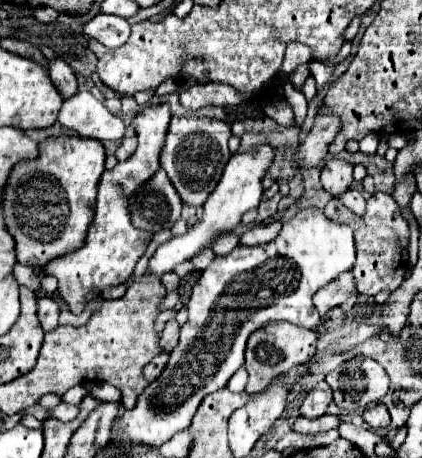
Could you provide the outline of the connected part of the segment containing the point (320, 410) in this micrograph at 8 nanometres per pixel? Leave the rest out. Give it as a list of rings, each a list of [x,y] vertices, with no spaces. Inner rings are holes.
[[[320,382],[320,384],[316,384],[316,388],[312,388],[306,394],[306,398],[300,406],[300,414],[304,418],[320,418],[322,414],[326,414],[326,408],[330,402],[332,402],[332,390],[326,382]]]

